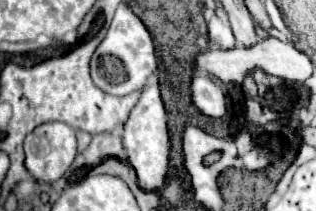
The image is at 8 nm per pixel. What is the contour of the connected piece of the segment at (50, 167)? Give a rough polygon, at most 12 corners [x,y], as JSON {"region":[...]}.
{"region":[[41,124],[25,138],[25,168],[59,180],[75,156],[75,130]]}

